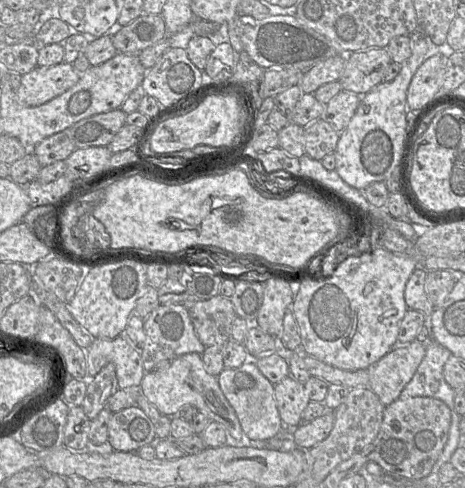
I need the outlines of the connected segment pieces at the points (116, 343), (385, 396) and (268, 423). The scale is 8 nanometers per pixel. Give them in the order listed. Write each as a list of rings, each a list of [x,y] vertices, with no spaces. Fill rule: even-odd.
[[[125,337],[93,340],[87,351],[88,378],[93,378],[108,363],[116,366],[118,388],[139,386],[145,375],[140,349]]]
[[[417,339],[397,344],[368,368],[368,387],[385,406],[391,404],[411,381],[425,354],[426,344]]]
[[[249,359],[238,368],[224,368],[217,378],[248,439],[265,441],[275,437],[281,431],[282,419],[274,397],[275,385],[261,373],[255,360]]]

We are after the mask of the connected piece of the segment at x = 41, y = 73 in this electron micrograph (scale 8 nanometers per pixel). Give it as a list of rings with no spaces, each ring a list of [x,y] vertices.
[[[66,62],[48,67],[36,66],[22,75],[16,91],[18,102],[28,107],[45,104],[73,87],[81,74]]]

